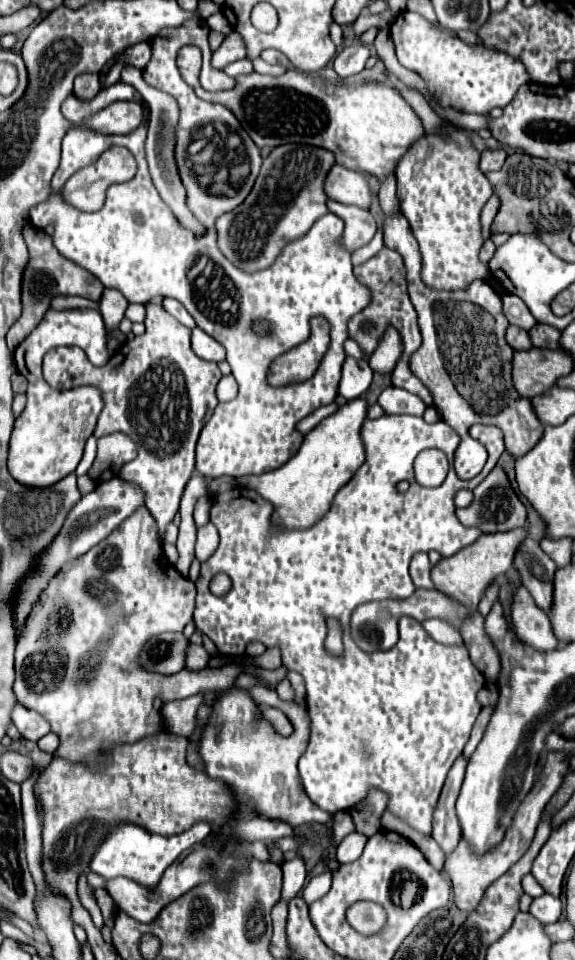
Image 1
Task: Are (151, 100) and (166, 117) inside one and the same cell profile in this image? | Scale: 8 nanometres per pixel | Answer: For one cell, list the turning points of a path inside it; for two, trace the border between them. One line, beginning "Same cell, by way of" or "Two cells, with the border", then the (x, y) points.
Same cell, by way of (164, 104)

